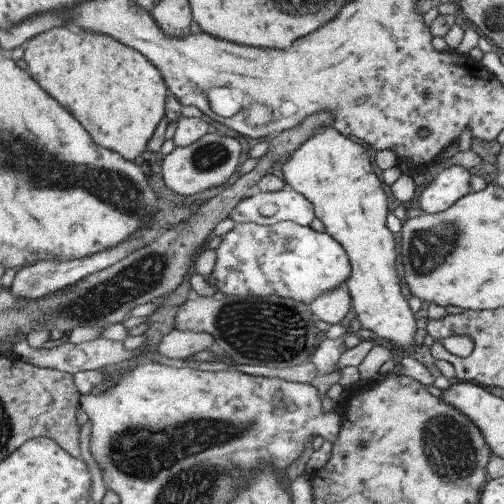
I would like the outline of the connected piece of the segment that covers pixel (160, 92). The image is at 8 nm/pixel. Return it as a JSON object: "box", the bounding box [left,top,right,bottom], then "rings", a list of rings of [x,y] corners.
{"box":[23,25,169,161],"rings":[[[60,25],[31,38],[23,60],[29,76],[71,112],[95,144],[117,152],[125,160],[133,161],[145,150],[164,117],[165,97],[169,93],[159,68],[139,52],[107,36],[91,36],[85,30],[73,34]]]}

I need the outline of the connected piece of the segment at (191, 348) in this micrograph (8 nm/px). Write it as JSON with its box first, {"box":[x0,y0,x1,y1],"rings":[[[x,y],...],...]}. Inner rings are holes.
{"box":[156,329,215,360],"rings":[[[173,329],[160,338],[156,348],[158,353],[169,359],[182,360],[187,356],[195,356],[197,352],[212,351],[215,345],[207,332]]]}

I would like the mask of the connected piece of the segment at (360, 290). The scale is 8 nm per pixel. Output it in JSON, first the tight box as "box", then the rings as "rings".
{"box":[280,125,416,352],"rings":[[[334,125],[323,126],[282,160],[280,171],[284,183],[299,192],[313,206],[314,216],[323,223],[325,233],[343,248],[349,260],[349,276],[343,286],[350,296],[350,305],[361,328],[388,340],[393,349],[401,352],[416,345],[413,341],[416,330],[414,303],[407,302],[401,294],[395,269],[394,234],[386,227],[387,196],[369,164],[365,148],[339,134]]]}

